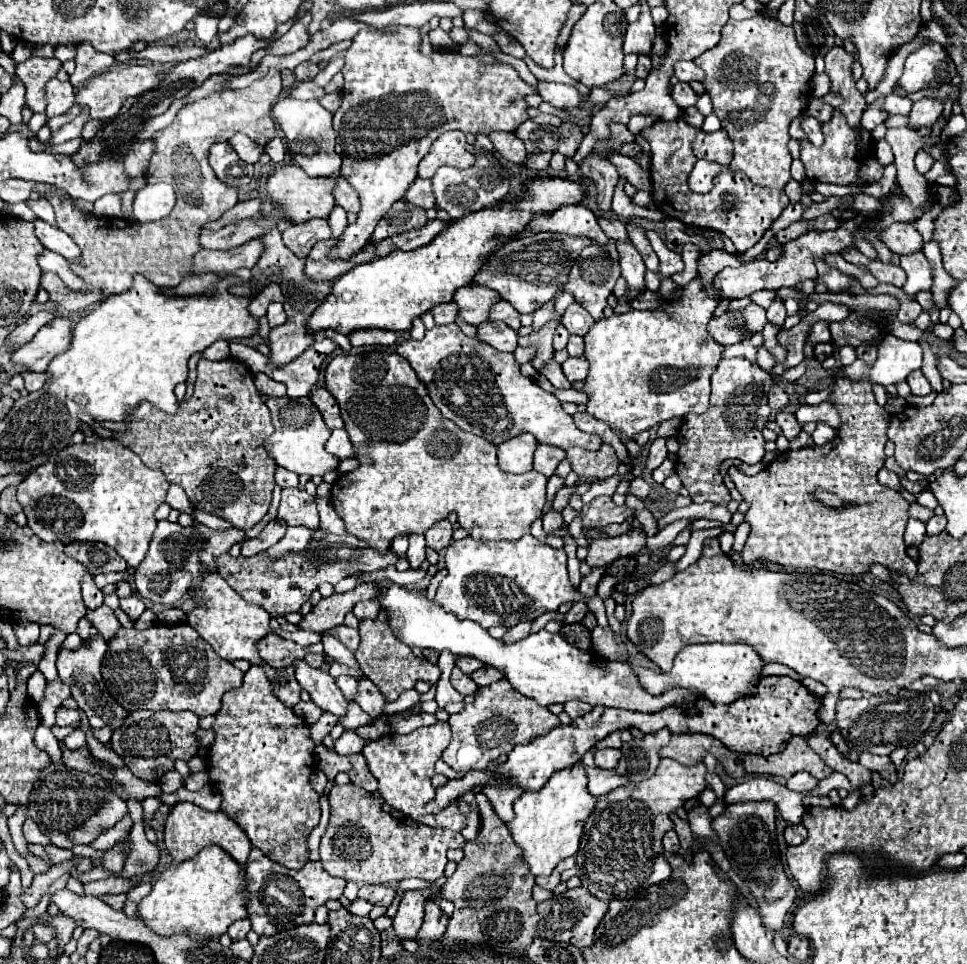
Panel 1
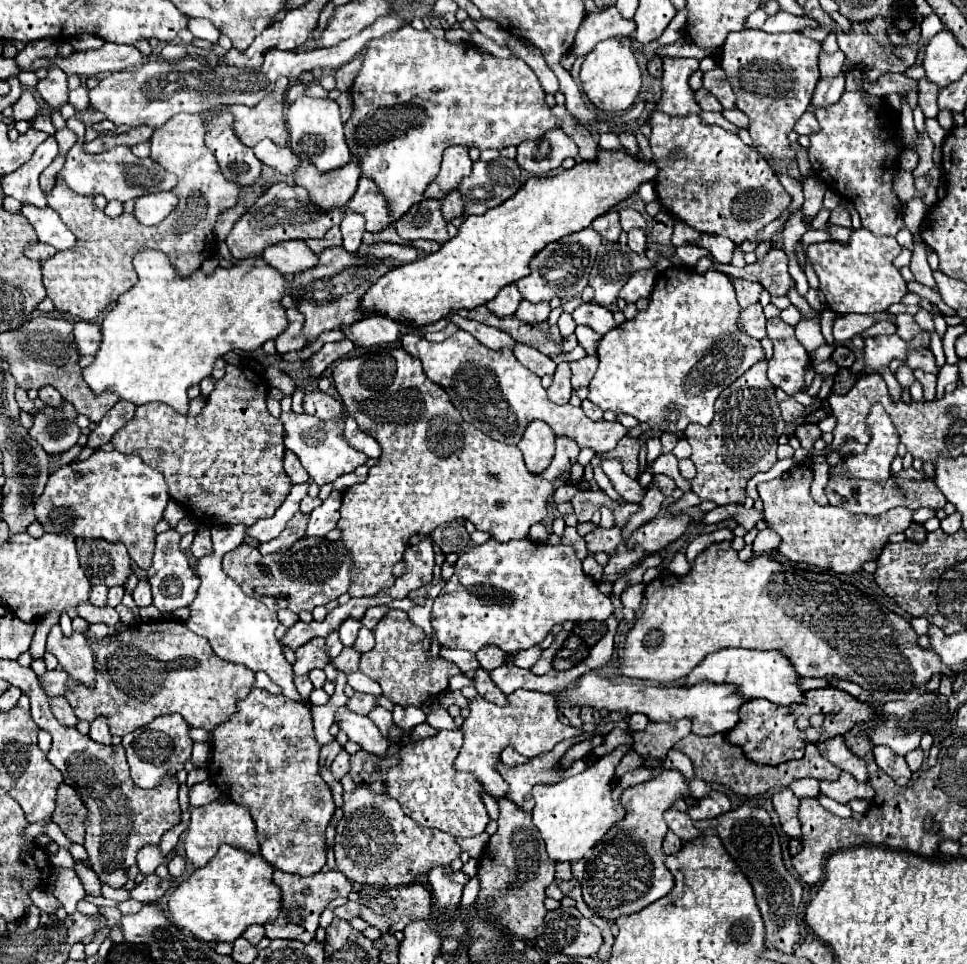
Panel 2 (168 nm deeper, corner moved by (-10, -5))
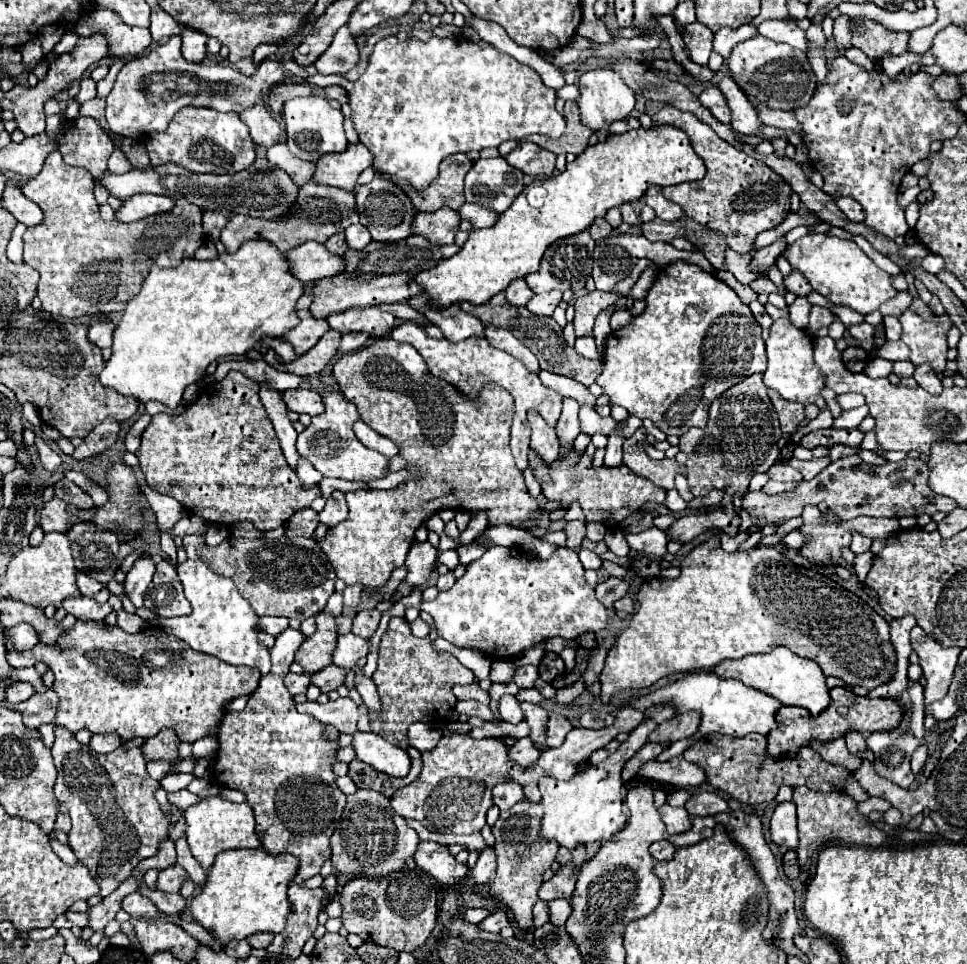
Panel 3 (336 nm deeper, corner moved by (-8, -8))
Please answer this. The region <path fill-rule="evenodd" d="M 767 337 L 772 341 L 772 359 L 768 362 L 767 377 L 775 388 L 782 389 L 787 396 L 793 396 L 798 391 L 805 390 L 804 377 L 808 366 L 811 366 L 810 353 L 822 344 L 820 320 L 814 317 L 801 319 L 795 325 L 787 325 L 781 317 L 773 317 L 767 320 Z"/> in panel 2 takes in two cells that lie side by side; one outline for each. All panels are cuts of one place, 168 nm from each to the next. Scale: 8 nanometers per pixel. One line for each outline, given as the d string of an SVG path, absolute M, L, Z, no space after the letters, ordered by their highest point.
M781 317L767 320L767 337L772 341L772 359L768 362L767 377L775 388L782 389L787 396L793 396L798 391L805 390L804 377L808 366L811 366L810 354L796 339L795 326L787 325Z
M814 317L801 319L795 325L796 339L804 346L808 353L813 353L815 348L822 344L820 320L815 320Z

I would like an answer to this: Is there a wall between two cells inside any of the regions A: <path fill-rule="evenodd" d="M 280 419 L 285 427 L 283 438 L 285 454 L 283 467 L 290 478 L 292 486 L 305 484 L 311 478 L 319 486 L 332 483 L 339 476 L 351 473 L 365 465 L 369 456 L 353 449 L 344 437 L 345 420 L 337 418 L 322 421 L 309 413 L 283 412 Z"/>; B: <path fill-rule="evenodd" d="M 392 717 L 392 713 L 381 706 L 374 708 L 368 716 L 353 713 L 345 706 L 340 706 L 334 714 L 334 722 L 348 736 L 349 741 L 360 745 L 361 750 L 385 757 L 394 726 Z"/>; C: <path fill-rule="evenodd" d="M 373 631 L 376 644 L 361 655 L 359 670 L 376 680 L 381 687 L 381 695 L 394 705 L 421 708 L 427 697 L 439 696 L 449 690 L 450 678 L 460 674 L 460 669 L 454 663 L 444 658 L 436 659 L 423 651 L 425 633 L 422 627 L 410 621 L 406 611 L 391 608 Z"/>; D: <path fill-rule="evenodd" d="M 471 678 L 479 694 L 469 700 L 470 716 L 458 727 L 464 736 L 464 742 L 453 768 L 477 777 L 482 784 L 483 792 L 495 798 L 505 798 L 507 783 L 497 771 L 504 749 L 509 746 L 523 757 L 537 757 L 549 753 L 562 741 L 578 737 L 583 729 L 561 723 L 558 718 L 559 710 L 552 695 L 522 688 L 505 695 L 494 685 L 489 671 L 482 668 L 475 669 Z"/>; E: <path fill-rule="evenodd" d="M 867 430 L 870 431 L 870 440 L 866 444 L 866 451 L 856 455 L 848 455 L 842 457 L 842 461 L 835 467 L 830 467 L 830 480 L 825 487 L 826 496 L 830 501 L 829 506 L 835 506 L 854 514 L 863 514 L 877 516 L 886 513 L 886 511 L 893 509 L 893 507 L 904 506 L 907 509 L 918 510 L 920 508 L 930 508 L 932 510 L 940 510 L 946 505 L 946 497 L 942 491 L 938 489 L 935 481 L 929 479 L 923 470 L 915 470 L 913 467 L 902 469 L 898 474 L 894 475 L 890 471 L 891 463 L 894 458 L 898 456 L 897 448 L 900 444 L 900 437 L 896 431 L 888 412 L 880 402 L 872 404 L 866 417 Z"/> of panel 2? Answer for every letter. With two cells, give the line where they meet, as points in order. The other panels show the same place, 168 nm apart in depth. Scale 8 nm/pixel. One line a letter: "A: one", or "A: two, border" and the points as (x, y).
A: two, border (285, 450), (288, 449), (297, 458), (310, 477)
B: two, border (366, 716), (377, 728), (388, 738)
C: one
D: two, border (478, 694), (499, 705), (506, 703), (506, 695)
E: two, border (893, 474), (881, 483), (864, 479), (852, 479), (840, 475), (830, 477)

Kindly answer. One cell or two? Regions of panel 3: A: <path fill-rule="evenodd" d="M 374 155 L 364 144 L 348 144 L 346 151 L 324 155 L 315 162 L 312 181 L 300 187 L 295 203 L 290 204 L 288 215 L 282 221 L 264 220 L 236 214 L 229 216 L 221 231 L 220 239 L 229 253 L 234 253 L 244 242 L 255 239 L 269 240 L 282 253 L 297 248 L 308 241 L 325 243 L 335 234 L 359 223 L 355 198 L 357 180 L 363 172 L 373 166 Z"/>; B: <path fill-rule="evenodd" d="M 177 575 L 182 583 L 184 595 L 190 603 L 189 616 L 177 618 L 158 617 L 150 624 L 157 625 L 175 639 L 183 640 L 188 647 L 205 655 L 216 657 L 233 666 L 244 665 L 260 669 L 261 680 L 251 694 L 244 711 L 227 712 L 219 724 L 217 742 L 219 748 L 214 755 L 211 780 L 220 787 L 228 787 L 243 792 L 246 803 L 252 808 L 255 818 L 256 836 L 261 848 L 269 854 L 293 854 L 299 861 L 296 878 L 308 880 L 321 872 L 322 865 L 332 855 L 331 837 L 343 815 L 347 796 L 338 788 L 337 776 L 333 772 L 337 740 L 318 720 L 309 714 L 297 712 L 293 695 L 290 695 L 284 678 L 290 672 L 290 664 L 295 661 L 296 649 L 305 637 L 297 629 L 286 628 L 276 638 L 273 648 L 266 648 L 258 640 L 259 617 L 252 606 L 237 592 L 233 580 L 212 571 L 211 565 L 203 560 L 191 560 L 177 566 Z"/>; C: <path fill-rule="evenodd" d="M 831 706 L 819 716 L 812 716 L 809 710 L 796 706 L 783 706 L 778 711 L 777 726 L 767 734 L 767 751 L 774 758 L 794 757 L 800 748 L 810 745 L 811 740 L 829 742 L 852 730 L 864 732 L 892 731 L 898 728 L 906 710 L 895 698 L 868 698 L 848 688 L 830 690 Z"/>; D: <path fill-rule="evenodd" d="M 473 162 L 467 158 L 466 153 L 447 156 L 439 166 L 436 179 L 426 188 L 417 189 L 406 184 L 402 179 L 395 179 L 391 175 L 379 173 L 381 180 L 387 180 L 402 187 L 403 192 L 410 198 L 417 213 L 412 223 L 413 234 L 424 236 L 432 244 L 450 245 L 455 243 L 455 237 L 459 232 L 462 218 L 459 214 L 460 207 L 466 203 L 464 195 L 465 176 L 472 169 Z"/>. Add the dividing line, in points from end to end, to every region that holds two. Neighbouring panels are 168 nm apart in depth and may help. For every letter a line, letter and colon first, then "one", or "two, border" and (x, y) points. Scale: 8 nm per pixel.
A: two, border (312, 181), (333, 186), (354, 191)
B: two, border (269, 649), (270, 670), (266, 674), (261, 675)
C: one
D: two, border (417, 211), (431, 212), (443, 205), (458, 211)

